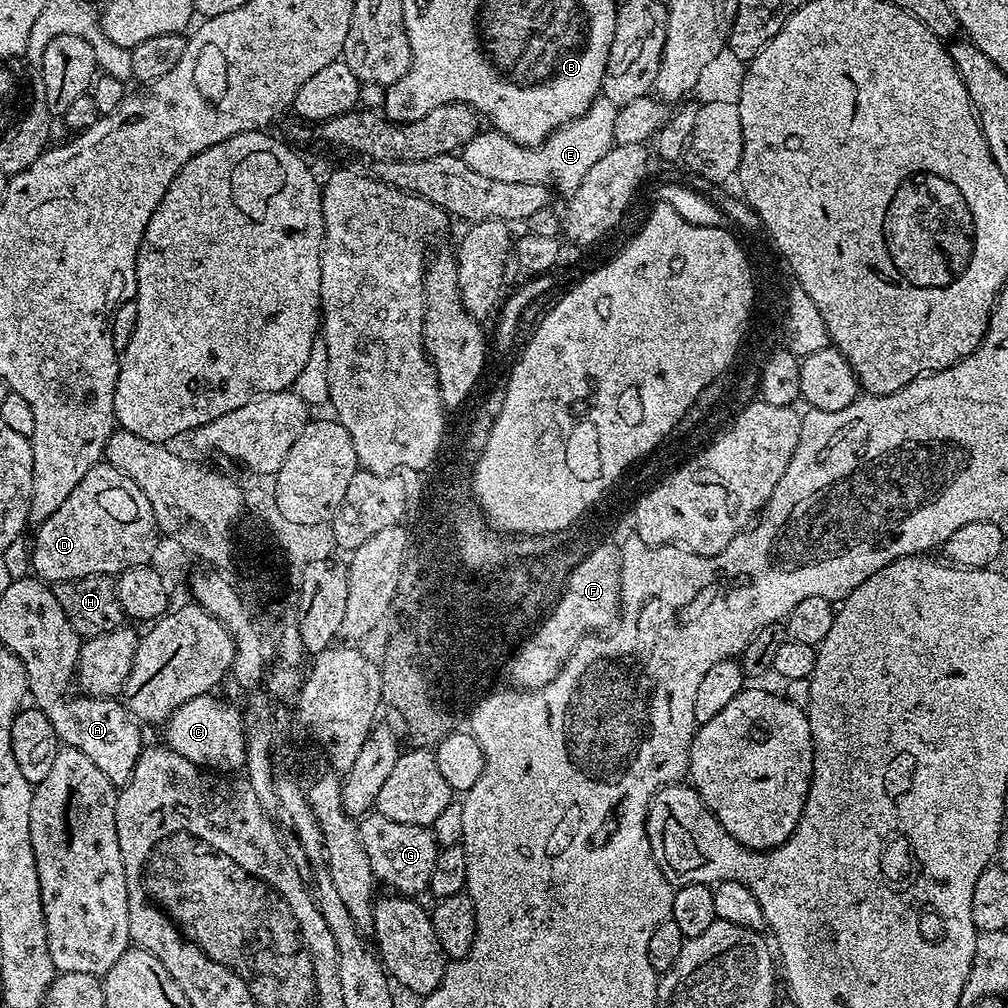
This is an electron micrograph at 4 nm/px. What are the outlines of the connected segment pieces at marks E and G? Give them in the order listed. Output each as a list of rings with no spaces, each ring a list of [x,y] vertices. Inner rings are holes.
[[[599,95],[596,97],[594,103],[590,105],[590,107],[585,110],[585,112],[578,117],[577,120],[572,120],[568,124],[564,125],[563,128],[559,128],[557,132],[553,132],[551,136],[548,137],[547,140],[544,141],[543,144],[535,147],[535,148],[525,148],[523,144],[515,144],[510,138],[506,138],[501,135],[500,132],[495,130],[487,130],[488,132],[484,132],[484,130],[477,131],[477,134],[474,138],[470,138],[466,143],[462,146],[462,157],[466,162],[467,166],[470,169],[474,170],[477,174],[482,174],[485,178],[494,179],[499,182],[526,182],[526,183],[534,183],[538,180],[538,178],[546,178],[544,176],[549,176],[550,179],[556,183],[556,188],[561,192],[564,198],[570,197],[574,194],[574,190],[578,190],[578,186],[582,184],[582,178],[586,178],[586,174],[592,167],[594,167],[594,162],[598,162],[598,158],[602,158],[602,154],[606,154],[610,151],[610,149],[614,146],[614,141],[612,139],[612,135],[614,134],[614,118],[616,117],[616,113],[618,111],[617,105],[611,104],[610,101],[607,100],[604,95]]]
[[[373,811],[371,814],[363,817],[359,821],[360,842],[366,852],[366,858],[370,864],[370,870],[377,881],[385,884],[385,889],[393,893],[409,898],[419,897],[419,892],[423,893],[430,882],[430,874],[434,870],[436,861],[437,846],[433,839],[431,831],[422,826],[406,826],[402,822],[390,822],[381,812]]]

